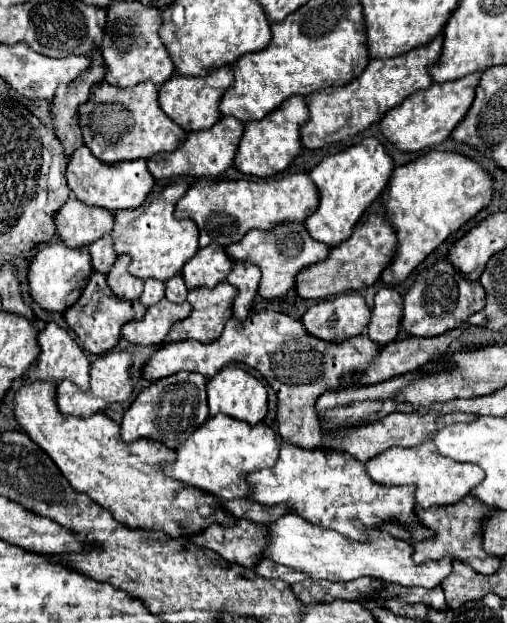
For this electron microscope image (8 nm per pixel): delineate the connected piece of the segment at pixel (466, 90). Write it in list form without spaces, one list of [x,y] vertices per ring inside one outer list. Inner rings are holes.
[[[470,73],[468,77],[448,81],[442,85],[434,83],[426,91],[414,93],[412,97],[408,97],[404,103],[400,103],[398,107],[394,107],[392,111],[388,111],[382,117],[382,121],[380,121],[382,135],[404,153],[414,153],[414,151],[420,151],[426,147],[440,145],[454,131],[454,127],[462,121],[462,117],[470,109],[470,105],[474,101],[474,89],[480,81],[480,75],[482,73]]]

